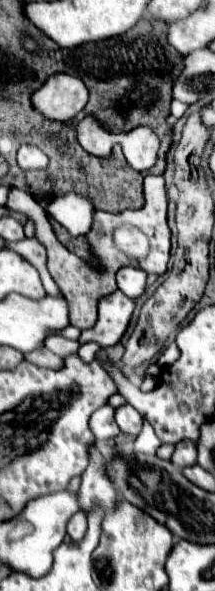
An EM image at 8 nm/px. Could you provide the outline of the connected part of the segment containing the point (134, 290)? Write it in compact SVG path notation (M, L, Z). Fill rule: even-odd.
M122 267L116 273L116 283L118 283L118 289L122 289L124 295L128 295L130 299L136 299L136 297L140 297L144 293L146 273L142 269Z

